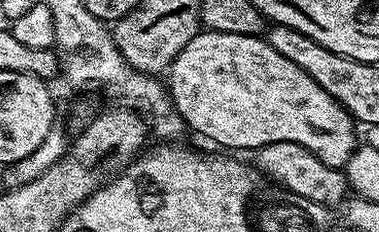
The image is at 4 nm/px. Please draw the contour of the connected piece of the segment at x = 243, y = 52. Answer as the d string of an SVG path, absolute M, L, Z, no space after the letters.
M200 31L200 33L184 47L181 51L181 55L177 55L177 59L171 64L169 76L171 76L171 81L169 80L171 104L174 105L179 116L183 118L184 126L186 126L190 132L192 129L193 132L200 133L201 136L208 137L209 140L216 141L219 145L224 145L224 147L227 148L224 150L239 151L235 149L248 149L248 151L254 151L274 141L297 143L298 145L304 145L309 151L313 151L317 155L317 159L321 159L321 163L325 163L334 169L343 169L347 160L349 160L357 148L357 141L355 141L357 122L355 118L347 112L345 106L337 101L328 91L323 90L301 67L293 63L292 60L285 58L280 52L275 51L273 47L270 46L270 43L262 36L246 37L245 35L233 35L232 33Z

